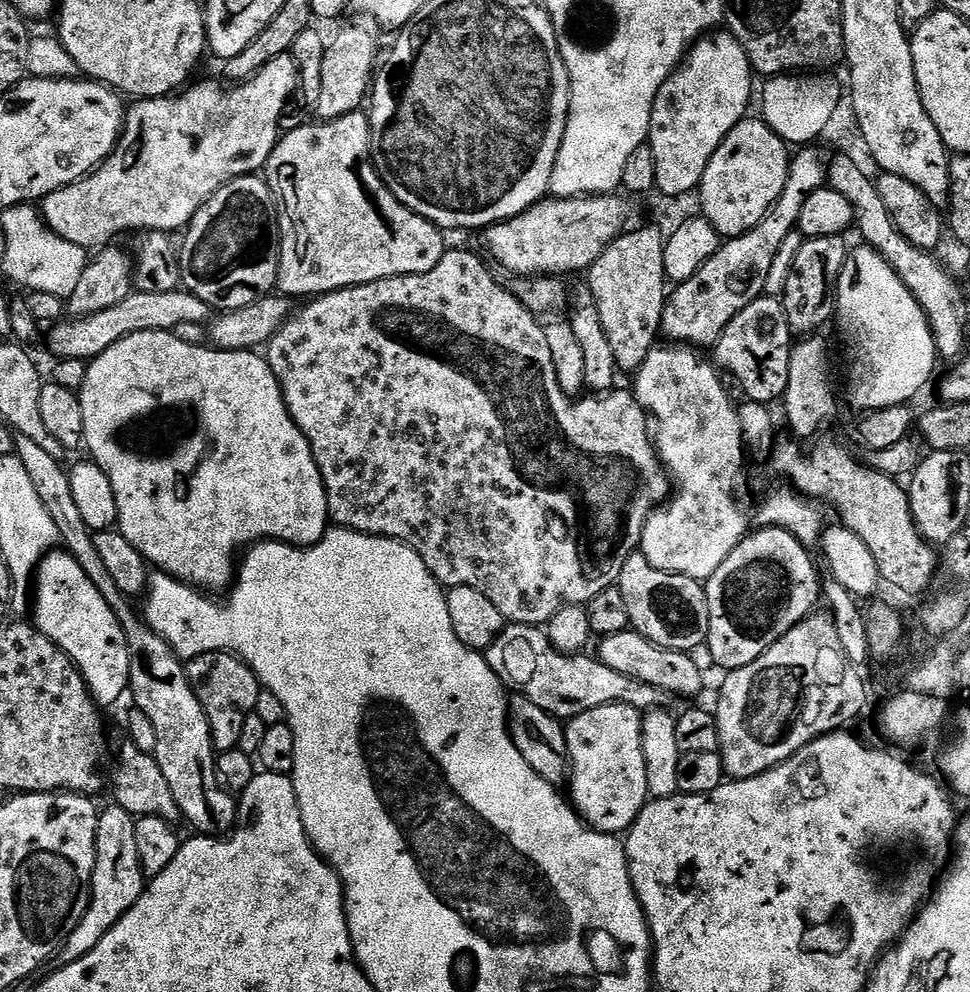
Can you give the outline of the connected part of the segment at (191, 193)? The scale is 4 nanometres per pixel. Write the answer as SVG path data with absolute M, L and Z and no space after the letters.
M292 55L274 58L251 80L235 86L215 84L212 80L195 84L185 87L179 94L155 96L152 100L137 99L133 103L136 105L125 111L120 141L100 166L78 182L44 197L42 215L51 232L85 250L111 245L115 241L112 239L123 232L136 234L147 230L176 234L176 231L187 229L198 210L218 189L240 176L259 173L267 165L282 135L280 119L287 109L284 107L300 87L298 66Z

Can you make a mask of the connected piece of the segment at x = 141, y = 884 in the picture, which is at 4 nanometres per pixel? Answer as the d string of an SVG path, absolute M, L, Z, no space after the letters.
M111 806L96 817L96 861L92 875L92 896L88 900L88 909L70 934L70 938L61 946L58 960L61 965L78 962L114 930L114 926L128 911L136 905L144 893L146 877L138 858L137 817L131 816L118 806Z

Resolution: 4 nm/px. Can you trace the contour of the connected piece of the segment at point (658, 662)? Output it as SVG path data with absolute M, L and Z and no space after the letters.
M634 630L619 632L613 636L605 636L599 641L598 658L610 670L618 670L618 674L626 674L630 678L638 678L638 682L646 682L669 697L696 696L704 688L706 673L694 666L691 655L687 652L675 652L669 648L650 642L642 634Z

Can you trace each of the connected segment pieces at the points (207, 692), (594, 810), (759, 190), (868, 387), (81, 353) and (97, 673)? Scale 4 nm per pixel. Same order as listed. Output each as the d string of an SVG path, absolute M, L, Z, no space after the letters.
M211 652L187 661L186 671L190 686L206 714L212 747L217 752L235 748L238 734L242 732L242 722L246 722L246 718L255 713L258 694L262 691L254 670L250 670L246 661L238 659L230 652Z
M607 704L594 710L586 710L572 717L566 724L566 742L570 761L570 803L581 820L597 832L613 834L627 833L638 818L645 804L649 803L646 782L646 758L642 758L642 734L640 733L641 713L625 704Z
M763 119L739 120L726 134L718 150L714 150L698 189L699 211L721 238L741 236L762 222L786 186L789 159L789 145Z
M867 246L853 247L849 251L848 256L844 260L844 265L840 271L838 278L838 286L836 287L836 310L834 313L834 324L840 327L840 336L844 339L844 352L848 355L848 400L856 408L861 408L861 413L867 414L878 411L880 408L898 407L907 405L912 399L923 390L928 384L928 379L932 376L932 371L938 365L938 353L936 351L936 343L932 338L932 331L928 325L928 316L918 306L918 302L907 286L898 278L898 274L887 262L878 255L878 253Z
M177 290L166 294L146 294L132 291L129 296L122 298L115 306L106 310L98 310L98 314L90 314L79 318L65 318L53 325L48 336L48 348L60 360L83 360L91 362L98 358L114 342L139 332L170 332L175 333L182 322L194 322L207 325L214 315L202 298L198 298L187 290Z
M53 550L40 561L34 573L34 603L31 608L34 627L42 634L46 634L50 642L57 644L72 659L96 705L107 710L111 704L118 703L123 696L125 699L130 688L130 650L126 634L122 630L122 622L118 622L114 610L110 610L110 606L106 603L106 598L98 594L98 586L94 586L90 578L86 578L86 570L82 570L82 566L74 562L69 552Z

